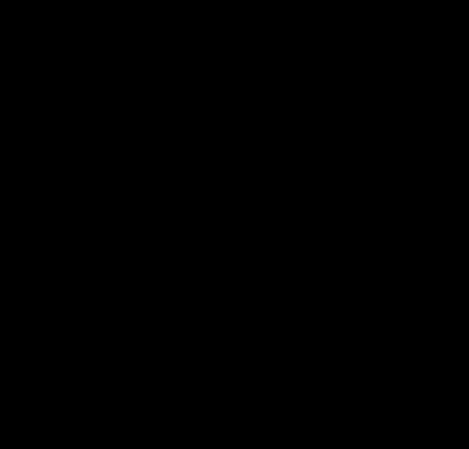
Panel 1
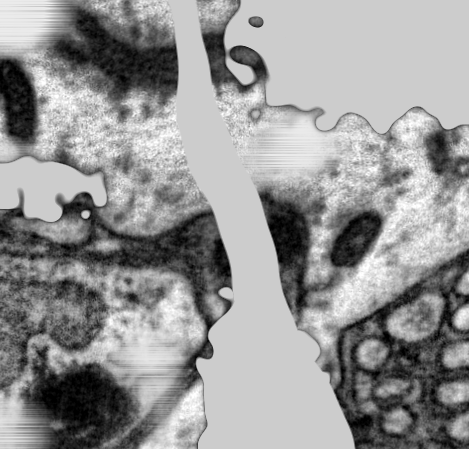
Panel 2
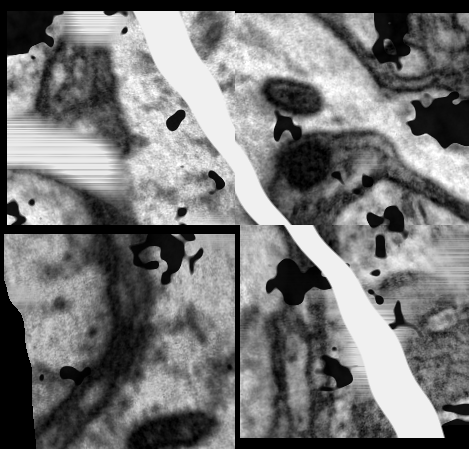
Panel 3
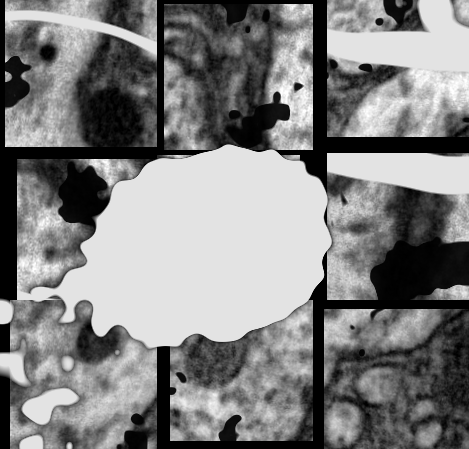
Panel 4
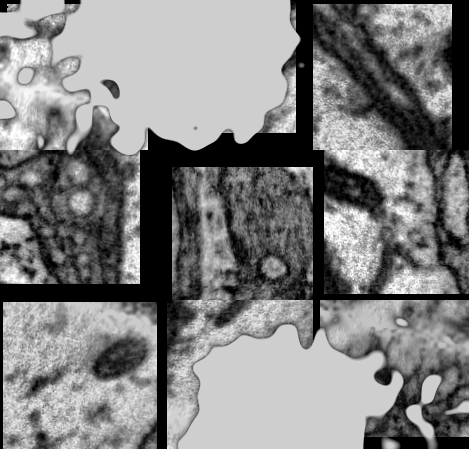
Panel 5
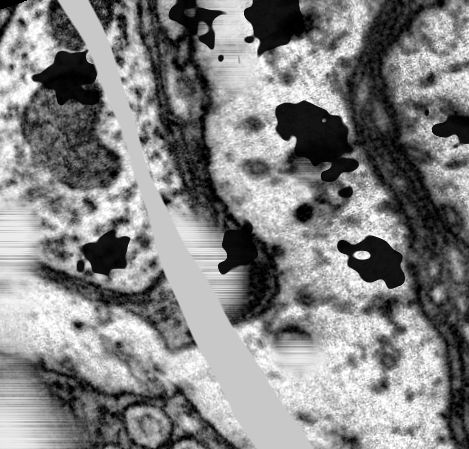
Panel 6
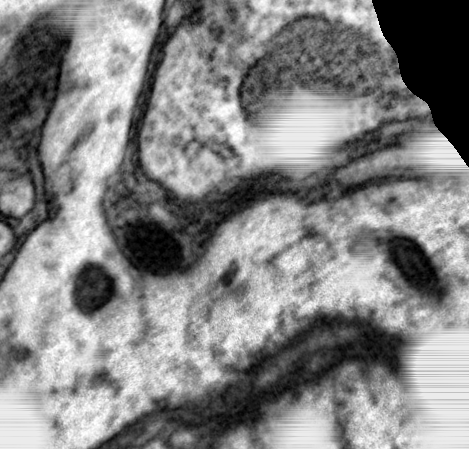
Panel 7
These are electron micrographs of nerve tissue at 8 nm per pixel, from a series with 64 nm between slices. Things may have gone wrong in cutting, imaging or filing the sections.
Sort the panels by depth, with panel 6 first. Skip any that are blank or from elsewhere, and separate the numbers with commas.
6, 4, 7, 5, 3, 2

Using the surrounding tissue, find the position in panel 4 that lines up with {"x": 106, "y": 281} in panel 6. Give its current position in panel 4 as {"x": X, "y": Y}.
{"x": 388, "y": 23}

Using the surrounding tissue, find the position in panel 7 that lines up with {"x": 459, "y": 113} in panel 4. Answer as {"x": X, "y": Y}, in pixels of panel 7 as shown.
{"x": 75, "y": 75}

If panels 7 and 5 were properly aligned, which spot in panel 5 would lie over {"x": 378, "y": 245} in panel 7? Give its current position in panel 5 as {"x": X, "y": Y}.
{"x": 378, "y": 213}

